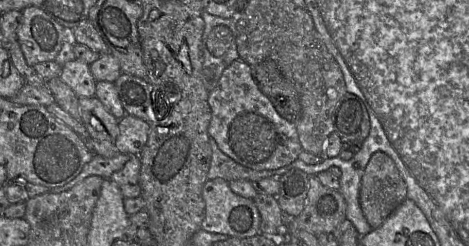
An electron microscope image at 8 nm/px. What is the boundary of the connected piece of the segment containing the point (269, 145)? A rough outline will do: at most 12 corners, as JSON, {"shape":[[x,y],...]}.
{"shape":[[241,59],[208,102],[208,133],[241,165],[276,170],[301,150]]}

